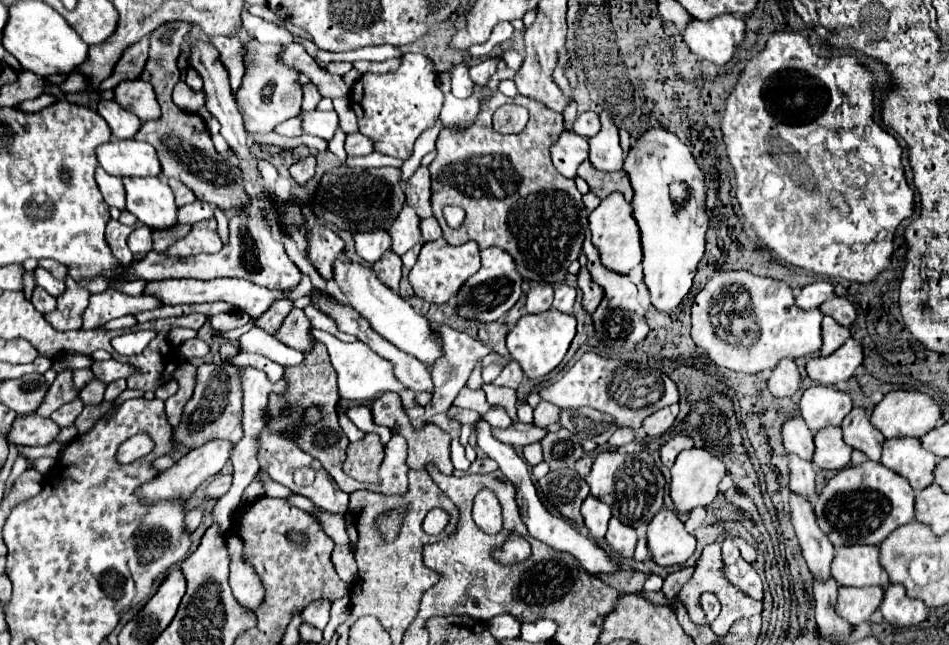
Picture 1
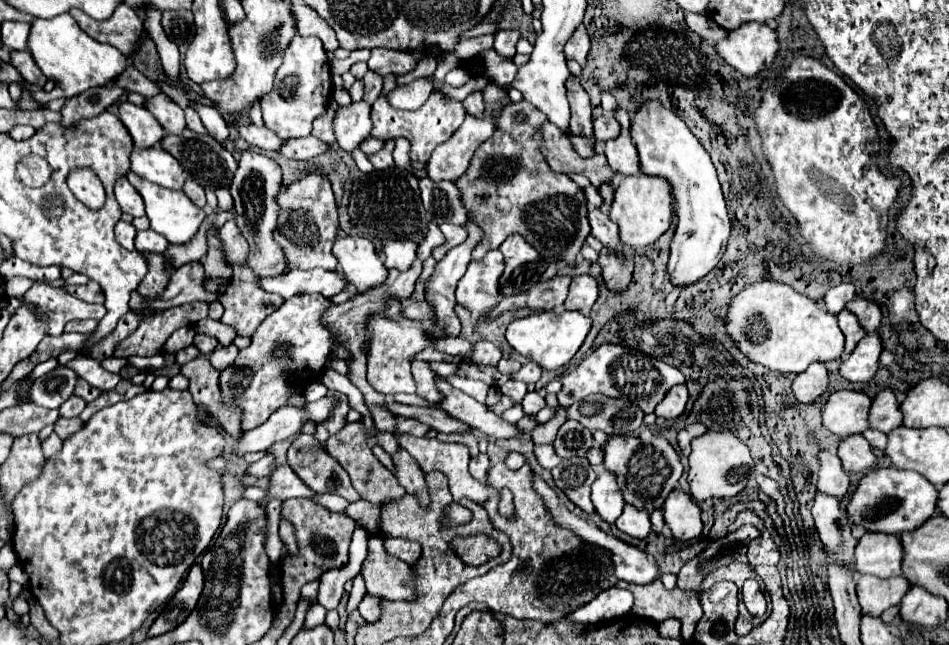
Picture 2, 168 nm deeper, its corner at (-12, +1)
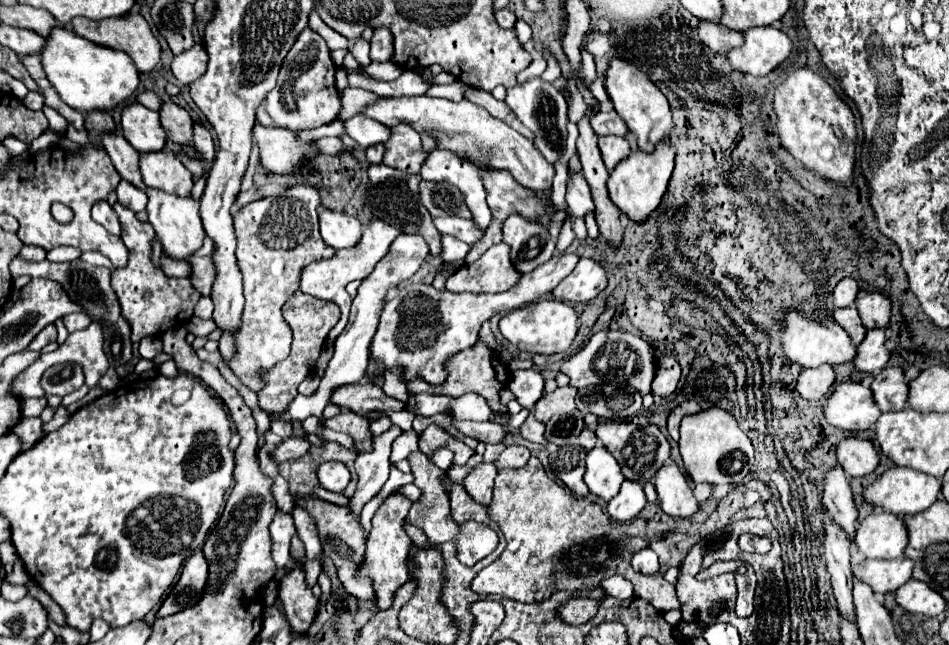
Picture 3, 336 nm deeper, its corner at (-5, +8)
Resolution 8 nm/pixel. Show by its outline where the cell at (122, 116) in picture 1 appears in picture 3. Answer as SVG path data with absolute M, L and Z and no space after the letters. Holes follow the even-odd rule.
M142 104L124 108L122 136L142 154L166 150L166 132L160 124L158 112L152 112Z

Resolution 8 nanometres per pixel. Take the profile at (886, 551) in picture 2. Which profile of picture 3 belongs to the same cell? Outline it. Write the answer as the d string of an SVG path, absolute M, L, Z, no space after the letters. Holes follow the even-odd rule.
M892 512L868 514L856 530L856 546L866 558L900 558L908 544L904 518Z

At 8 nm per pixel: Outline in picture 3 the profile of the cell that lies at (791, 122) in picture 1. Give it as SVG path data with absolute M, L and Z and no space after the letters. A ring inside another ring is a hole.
M808 68L790 74L774 92L774 112L778 116L776 134L780 144L800 160L808 170L818 172L838 184L852 182L854 168L854 116L848 104L826 84L826 80Z

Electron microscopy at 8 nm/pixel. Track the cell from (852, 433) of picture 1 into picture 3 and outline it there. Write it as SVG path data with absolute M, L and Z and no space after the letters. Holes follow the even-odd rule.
M888 366L874 376L872 382L874 400L882 412L900 410L908 404L908 382L906 374L898 366Z

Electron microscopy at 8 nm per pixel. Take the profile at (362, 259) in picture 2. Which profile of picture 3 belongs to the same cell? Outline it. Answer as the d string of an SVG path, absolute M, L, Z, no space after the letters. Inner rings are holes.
M318 208L320 218L320 234L322 240L332 248L352 248L356 240L362 236L362 224L356 216L346 212L334 212L328 208Z

